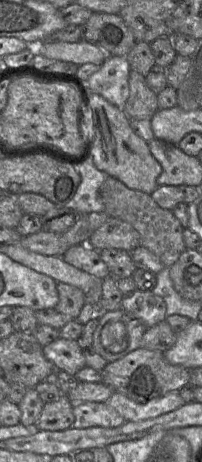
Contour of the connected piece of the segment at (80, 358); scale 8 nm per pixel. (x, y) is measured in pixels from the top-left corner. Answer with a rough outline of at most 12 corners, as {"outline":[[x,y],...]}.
{"outline":[[58,338],[43,346],[55,371],[75,375],[86,366],[77,340]]}

